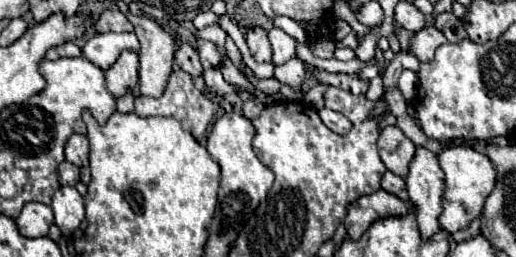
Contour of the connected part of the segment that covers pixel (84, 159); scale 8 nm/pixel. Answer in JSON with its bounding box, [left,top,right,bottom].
[65,135,89,167]

